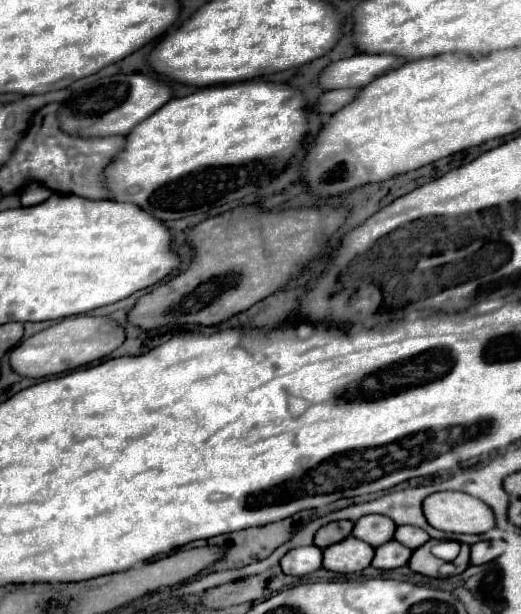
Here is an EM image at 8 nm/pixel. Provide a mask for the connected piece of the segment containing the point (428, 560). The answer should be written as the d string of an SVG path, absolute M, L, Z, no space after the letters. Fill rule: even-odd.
M429 540L425 546L413 550L413 554L409 558L409 568L413 572L417 572L417 574L423 574L423 576L429 576L429 578L437 578L437 570L445 562L431 554L431 546L435 546L435 540Z

